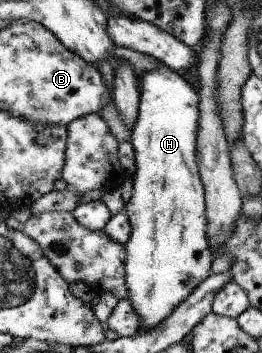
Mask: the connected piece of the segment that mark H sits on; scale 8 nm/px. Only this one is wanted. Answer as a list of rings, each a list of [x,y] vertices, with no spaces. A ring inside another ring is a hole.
[[[166,64],[164,67],[156,67],[152,71],[145,71],[143,73],[138,72],[140,76],[140,103],[139,111],[136,123],[131,129],[132,135],[130,135],[130,141],[134,149],[136,172],[133,177],[133,193],[125,205],[125,214],[128,217],[132,231],[130,233],[130,239],[125,245],[126,259],[125,259],[125,282],[127,289],[127,300],[132,309],[136,310],[136,315],[140,317],[140,327],[144,333],[148,333],[150,329],[156,329],[156,325],[160,325],[166,317],[172,315],[172,311],[182,303],[186,301],[188,296],[202,283],[206,281],[211,274],[211,262],[215,260],[214,255],[211,253],[211,249],[207,242],[206,233],[206,212],[205,212],[205,191],[201,182],[199,174],[199,167],[197,164],[197,131],[199,121],[199,109],[198,103],[200,103],[200,97],[198,97],[197,89],[192,87],[182,75],[174,72]]]

